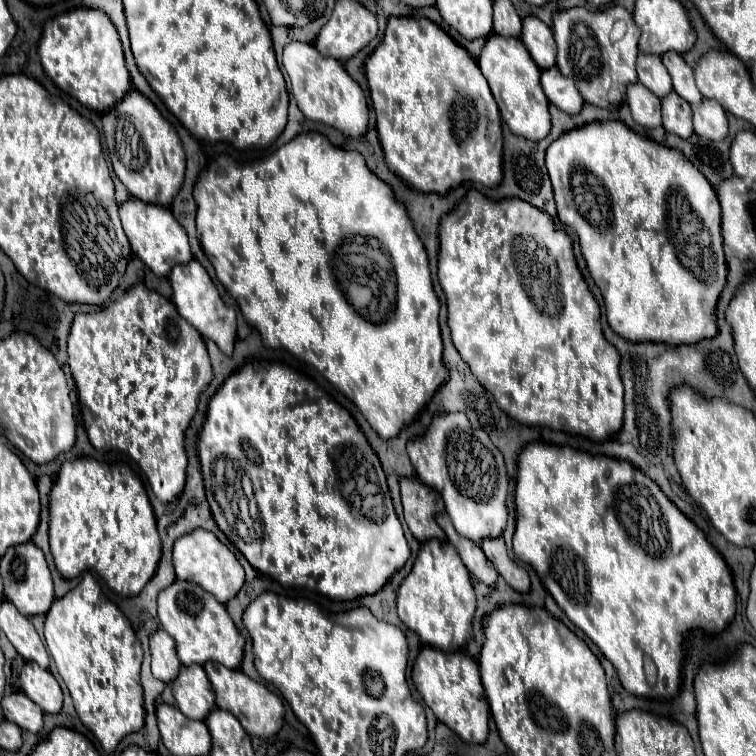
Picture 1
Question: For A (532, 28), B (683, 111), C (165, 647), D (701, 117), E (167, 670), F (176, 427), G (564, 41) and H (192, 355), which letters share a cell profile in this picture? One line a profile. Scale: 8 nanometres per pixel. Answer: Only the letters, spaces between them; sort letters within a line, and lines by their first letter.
A
B
C E
D
F H
G

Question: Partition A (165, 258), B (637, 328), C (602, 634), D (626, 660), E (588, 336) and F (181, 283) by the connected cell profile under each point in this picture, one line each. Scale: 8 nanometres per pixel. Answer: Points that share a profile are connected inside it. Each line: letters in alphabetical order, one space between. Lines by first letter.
A
B
C D
E
F

